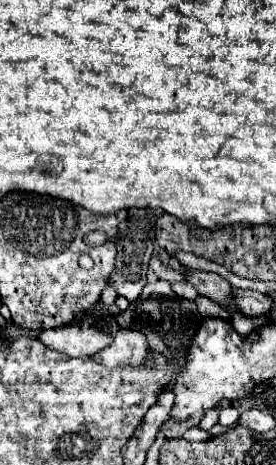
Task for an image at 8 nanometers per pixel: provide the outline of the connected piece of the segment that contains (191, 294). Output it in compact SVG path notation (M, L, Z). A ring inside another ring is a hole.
M188 281L172 283L172 287L174 287L174 291L176 291L178 295L182 295L182 297L186 297L186 299L190 299L190 301L194 301L194 299L198 297L198 291L196 291Z

